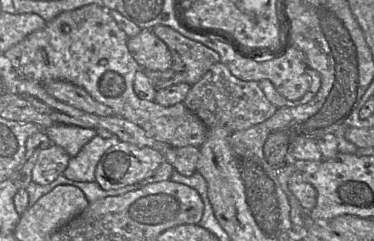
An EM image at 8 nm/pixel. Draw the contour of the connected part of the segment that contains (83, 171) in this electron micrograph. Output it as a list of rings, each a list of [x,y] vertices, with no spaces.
[[[114,135],[111,138],[93,137],[80,152],[71,157],[63,175],[79,182],[94,182],[97,164],[103,154],[120,140]]]

